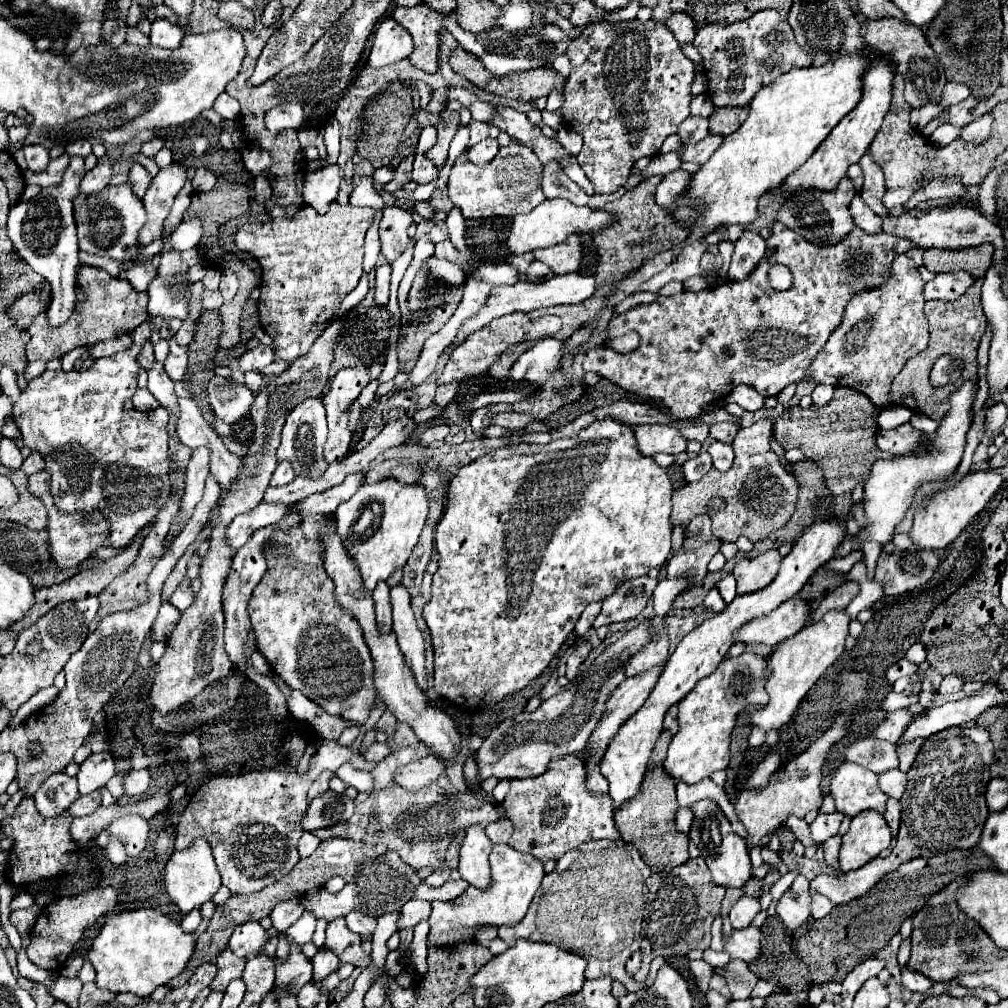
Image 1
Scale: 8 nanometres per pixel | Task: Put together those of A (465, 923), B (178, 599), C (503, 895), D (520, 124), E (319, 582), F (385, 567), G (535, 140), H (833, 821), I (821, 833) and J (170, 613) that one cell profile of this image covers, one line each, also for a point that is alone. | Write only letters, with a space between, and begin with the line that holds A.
A C
B
D G
E
F
H I
J

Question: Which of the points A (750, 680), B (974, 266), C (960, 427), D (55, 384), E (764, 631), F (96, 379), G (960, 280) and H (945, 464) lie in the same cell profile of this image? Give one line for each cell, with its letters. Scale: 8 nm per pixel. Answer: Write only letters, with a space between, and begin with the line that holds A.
A
B
C H
D F
E
G

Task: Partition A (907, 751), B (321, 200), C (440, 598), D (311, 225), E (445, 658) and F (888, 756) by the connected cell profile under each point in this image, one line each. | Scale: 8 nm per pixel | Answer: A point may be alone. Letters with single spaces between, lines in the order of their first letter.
A
B
C E
D
F

